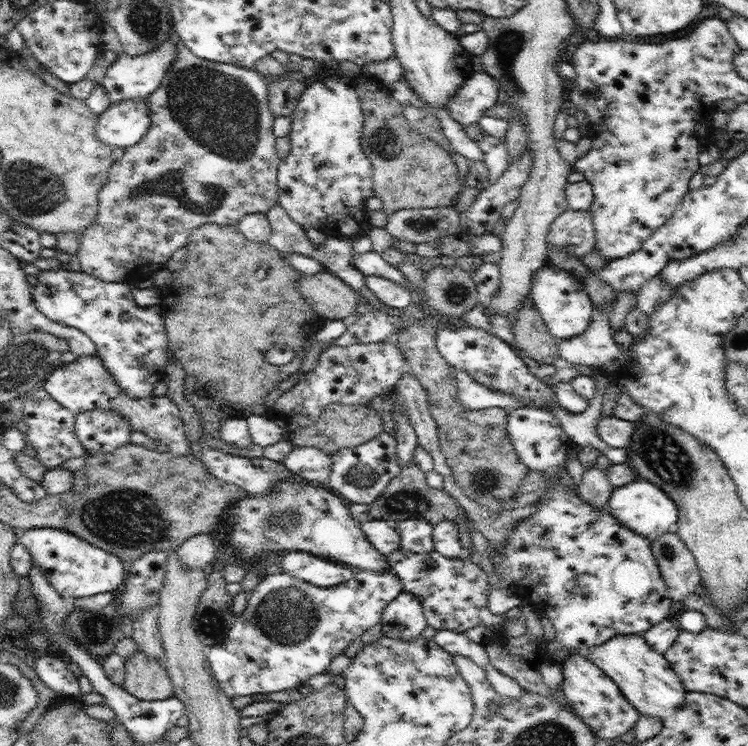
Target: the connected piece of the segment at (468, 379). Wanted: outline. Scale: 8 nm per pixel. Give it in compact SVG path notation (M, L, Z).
M451 366L450 369L456 375L456 388L458 389L458 399L462 407L470 410L480 410L485 408L504 408L504 410L526 407L526 403L520 401L516 395L506 394L500 390L494 390L480 382L476 382L468 372Z

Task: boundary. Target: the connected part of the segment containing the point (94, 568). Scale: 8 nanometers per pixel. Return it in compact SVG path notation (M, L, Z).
M30 528L19 533L18 540L45 572L47 580L62 598L82 598L102 592L118 592L125 583L124 564L116 556L78 538L74 533L56 528Z

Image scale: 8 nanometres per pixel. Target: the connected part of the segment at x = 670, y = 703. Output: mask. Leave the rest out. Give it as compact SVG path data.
M616 635L592 647L586 655L588 660L592 660L613 680L622 695L640 714L664 720L682 707L687 691L683 688L680 676L674 672L662 653L646 644L644 635Z

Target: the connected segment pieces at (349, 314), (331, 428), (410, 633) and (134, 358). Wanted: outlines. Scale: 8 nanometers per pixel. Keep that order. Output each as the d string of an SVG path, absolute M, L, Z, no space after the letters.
M322 270L313 275L300 274L298 289L302 297L324 320L342 320L351 322L359 313L356 311L359 301L363 302L360 294L342 279L333 275L328 270Z
M370 402L364 404L328 404L318 418L318 422L310 424L308 428L302 428L289 433L292 436L292 444L296 447L318 447L326 453L334 453L344 447L352 448L378 436L384 431L382 413L374 410Z
M404 592L388 603L381 617L383 635L410 641L428 626L422 605L410 592Z
M64 267L41 270L37 279L38 283L32 286L34 306L46 318L86 333L96 345L97 356L104 362L106 370L114 376L124 394L128 394L130 398L153 398L152 390L156 382L163 380L164 370L172 362L170 358L175 358L168 345L167 325L161 304L137 306L134 293L126 283L104 282L82 270L72 271Z

